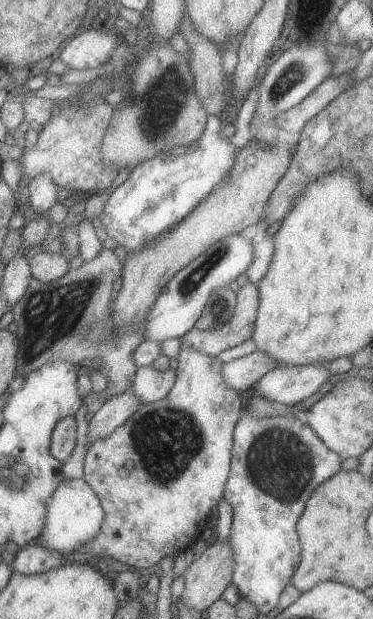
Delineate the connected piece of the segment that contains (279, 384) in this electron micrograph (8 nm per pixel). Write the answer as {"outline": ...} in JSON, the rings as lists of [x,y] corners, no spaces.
{"outline":[[[322,365],[309,366],[278,366],[270,370],[266,375],[263,375],[254,385],[256,395],[263,398],[280,402],[289,406],[294,406],[301,402],[306,397],[310,397],[317,392],[319,387],[326,381],[331,381],[333,378],[329,373],[329,368]]]}

